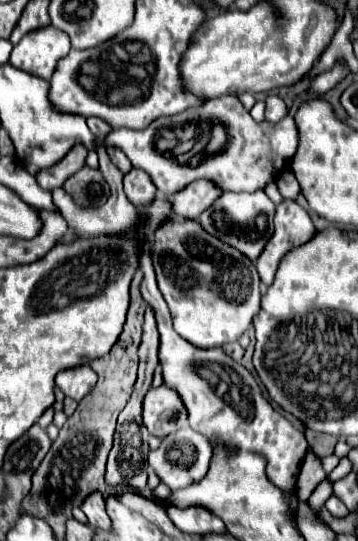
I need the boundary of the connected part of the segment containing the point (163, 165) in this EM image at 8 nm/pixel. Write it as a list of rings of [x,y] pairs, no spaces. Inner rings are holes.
[[[224,95],[206,101],[198,109],[188,109],[174,117],[158,117],[146,129],[114,129],[110,145],[120,147],[134,167],[144,169],[162,195],[182,191],[196,179],[218,183],[224,191],[256,191],[276,179],[286,169],[288,159],[298,149],[298,127],[292,117],[280,123],[256,123],[238,97]],[[222,125],[224,143],[214,145],[210,127]]]

